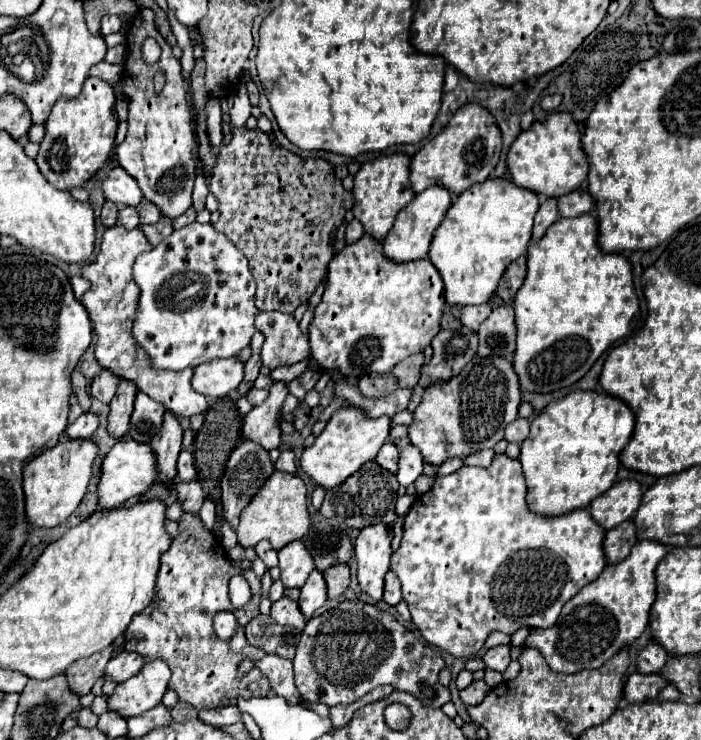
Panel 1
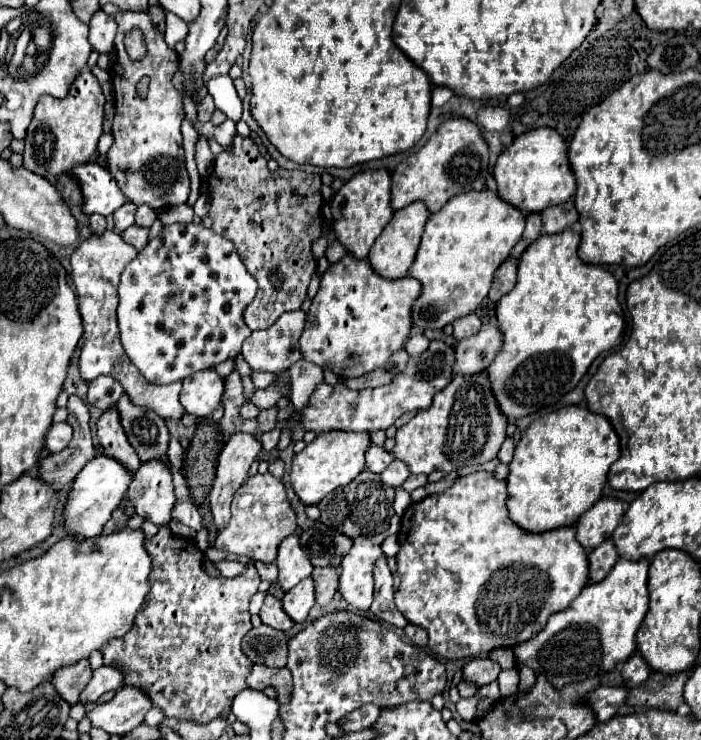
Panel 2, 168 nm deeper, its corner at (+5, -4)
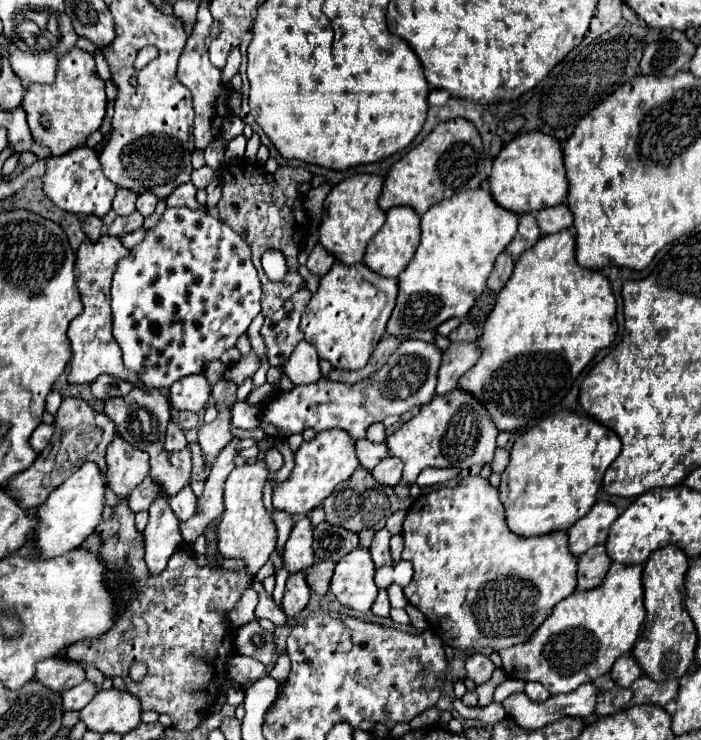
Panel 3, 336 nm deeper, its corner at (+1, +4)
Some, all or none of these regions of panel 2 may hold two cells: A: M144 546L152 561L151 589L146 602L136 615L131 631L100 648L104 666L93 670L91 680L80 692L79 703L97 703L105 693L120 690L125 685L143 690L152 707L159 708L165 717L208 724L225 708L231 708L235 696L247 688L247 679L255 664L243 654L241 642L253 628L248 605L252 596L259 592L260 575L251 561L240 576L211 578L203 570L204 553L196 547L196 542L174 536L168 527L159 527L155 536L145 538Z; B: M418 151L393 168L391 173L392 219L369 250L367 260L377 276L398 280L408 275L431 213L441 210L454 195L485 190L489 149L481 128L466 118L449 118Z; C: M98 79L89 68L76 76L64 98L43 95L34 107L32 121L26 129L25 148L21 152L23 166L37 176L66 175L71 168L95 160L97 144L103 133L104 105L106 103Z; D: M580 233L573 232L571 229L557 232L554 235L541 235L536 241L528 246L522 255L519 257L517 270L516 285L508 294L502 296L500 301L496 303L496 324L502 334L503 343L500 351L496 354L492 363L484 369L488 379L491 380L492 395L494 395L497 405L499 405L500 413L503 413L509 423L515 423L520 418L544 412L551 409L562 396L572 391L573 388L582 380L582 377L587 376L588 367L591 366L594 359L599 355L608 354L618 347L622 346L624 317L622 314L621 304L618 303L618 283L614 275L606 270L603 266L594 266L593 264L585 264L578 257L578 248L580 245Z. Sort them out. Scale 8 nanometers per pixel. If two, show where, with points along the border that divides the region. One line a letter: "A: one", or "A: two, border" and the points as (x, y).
A: two, border (104, 665), (113, 665), (121, 673), (124, 684)
B: two, border (394, 211), (413, 201), (420, 200), (430, 213)
C: one
D: one

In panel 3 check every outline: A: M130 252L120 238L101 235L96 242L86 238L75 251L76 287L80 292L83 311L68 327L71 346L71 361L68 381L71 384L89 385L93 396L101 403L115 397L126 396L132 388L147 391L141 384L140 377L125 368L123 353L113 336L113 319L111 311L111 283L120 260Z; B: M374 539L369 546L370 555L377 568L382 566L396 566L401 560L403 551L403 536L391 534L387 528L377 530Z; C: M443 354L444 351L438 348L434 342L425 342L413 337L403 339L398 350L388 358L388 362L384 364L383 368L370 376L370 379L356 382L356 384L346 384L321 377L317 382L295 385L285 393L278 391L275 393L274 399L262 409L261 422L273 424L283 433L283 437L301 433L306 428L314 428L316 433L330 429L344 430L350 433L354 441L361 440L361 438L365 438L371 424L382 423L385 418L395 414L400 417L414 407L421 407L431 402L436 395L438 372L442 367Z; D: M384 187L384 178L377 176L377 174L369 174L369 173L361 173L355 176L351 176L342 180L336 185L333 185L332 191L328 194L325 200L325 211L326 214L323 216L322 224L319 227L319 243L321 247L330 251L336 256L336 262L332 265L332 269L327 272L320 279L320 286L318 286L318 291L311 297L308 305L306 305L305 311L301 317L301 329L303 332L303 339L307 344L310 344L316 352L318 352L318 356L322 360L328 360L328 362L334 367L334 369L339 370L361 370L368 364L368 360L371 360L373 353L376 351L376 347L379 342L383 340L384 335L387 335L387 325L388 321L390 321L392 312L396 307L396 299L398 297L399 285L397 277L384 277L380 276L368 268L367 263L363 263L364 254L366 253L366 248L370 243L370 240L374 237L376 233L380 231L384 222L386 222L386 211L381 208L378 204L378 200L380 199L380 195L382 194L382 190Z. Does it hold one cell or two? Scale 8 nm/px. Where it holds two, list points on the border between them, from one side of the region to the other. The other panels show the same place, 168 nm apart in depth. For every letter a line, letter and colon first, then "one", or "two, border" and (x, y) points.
A: two, border (89, 385), (98, 375), (109, 373), (127, 380), (134, 387)
B: two, border (393, 535), (388, 545), (391, 557), (396, 562)
C: one
D: two, border (336, 259), (348, 264), (362, 263)

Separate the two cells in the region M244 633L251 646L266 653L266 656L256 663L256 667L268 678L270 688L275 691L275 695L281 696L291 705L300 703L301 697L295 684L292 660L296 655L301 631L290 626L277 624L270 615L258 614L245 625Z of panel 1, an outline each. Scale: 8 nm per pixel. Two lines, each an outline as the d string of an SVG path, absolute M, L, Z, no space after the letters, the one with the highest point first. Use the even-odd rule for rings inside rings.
M264 614L250 620L244 627L244 633L251 646L288 660L295 657L301 635L300 630L277 624L272 616Z
M266 654L256 663L256 667L268 678L270 688L275 691L276 696L281 696L291 705L300 703L301 697L295 684L292 660L276 654Z

